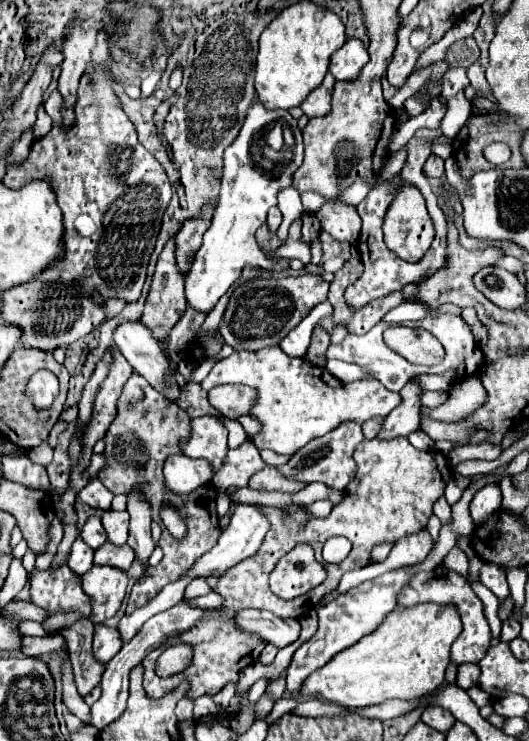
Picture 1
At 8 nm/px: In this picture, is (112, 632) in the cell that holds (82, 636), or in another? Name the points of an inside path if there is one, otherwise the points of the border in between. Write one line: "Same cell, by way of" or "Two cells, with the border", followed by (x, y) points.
Two cells, with the border (94, 625), (92, 643), (93, 656), (96, 658), (96, 661), (101, 662), (101, 664), (105, 666)

